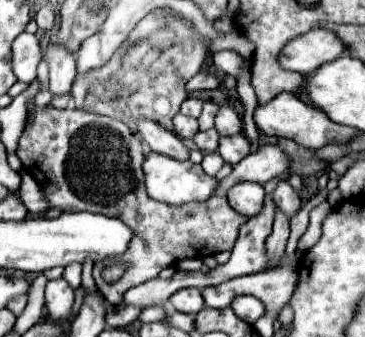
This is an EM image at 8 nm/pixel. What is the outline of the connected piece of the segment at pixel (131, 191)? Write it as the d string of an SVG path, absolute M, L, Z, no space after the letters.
M37 105L29 117L19 139L17 157L21 159L23 169L43 185L49 207L65 213L89 211L117 217L135 233L125 255L106 259L127 265L125 273L115 283L107 283L101 275L103 267L107 267L106 262L97 262L93 267L93 279L111 305L119 305L127 289L155 279L165 267L171 267L181 259L205 259L233 249L239 227L247 219L235 213L225 197L213 195L209 201L179 207L147 197L141 169L145 155L137 137L125 123L81 109L41 109Z

